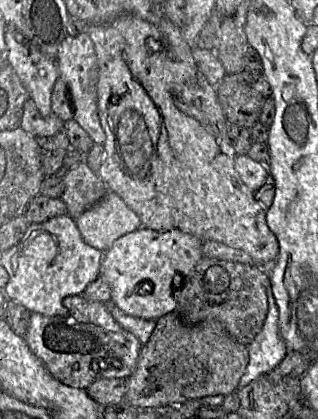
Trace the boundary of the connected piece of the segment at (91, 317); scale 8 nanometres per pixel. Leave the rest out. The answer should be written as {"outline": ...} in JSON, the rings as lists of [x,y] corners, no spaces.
{"outline":[[[77,294],[64,297],[62,305],[67,309],[68,315],[44,315],[32,312],[29,327],[24,336],[33,354],[42,361],[52,376],[67,386],[85,390],[100,378],[127,379],[136,368],[142,347],[138,338],[113,318],[106,303],[92,301],[82,294]]]}

